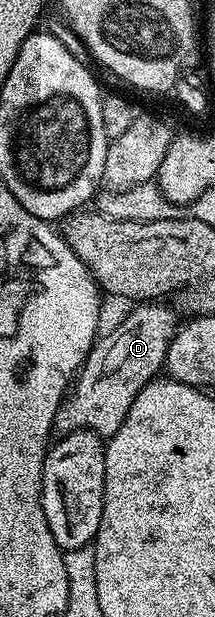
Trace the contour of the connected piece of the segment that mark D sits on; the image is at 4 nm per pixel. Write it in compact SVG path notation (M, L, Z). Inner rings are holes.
M139 303L132 309L135 310L124 319L120 329L107 334L104 332L92 345L89 355L83 361L83 368L74 378L73 388L59 404L59 410L55 416L54 432L56 434L66 435L88 429L104 439L112 437L121 427L121 423L125 423L125 415L129 415L129 407L133 399L137 399L137 395L150 381L160 376L167 359L168 344L175 338L177 332L175 315L171 310L166 309L163 303Z

